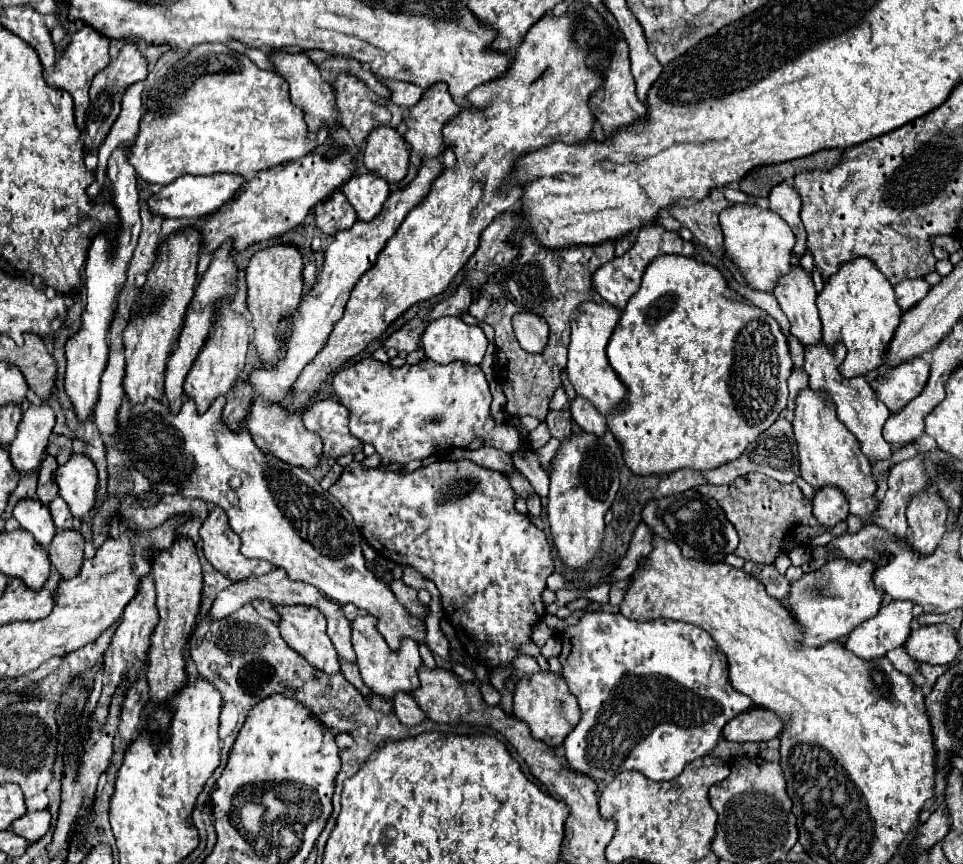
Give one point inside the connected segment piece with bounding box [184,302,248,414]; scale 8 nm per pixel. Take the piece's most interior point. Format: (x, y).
(216, 370)

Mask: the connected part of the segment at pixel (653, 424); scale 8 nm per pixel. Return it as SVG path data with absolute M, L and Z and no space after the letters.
M666 254L666 256L654 258L654 262L648 264L640 290L628 300L628 306L622 312L622 318L620 318L620 322L618 322L610 342L606 346L606 356L608 356L612 370L616 372L616 376L620 378L620 382L628 390L626 398L616 406L618 410L614 410L606 416L608 428L614 434L614 438L622 444L622 456L624 456L626 466L638 476L670 474L670 472L676 472L680 468L712 470L712 468L718 468L726 462L732 462L738 456L742 456L746 446L750 442L754 442L758 438L758 434L762 434L766 428L770 428L774 424L774 420L778 418L778 414L786 408L786 400L788 400L786 380L792 372L792 358L790 358L786 336L780 332L778 322L772 316L768 316L764 310L748 304L742 296L732 292L728 288L728 282L724 280L724 276L714 266L698 264L694 258Z

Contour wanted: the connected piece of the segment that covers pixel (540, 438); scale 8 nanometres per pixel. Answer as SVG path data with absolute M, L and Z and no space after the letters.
M540 422L538 428L534 428L534 430L530 432L530 446L532 446L534 450L540 450L548 440L550 440L550 432L548 432L546 424Z

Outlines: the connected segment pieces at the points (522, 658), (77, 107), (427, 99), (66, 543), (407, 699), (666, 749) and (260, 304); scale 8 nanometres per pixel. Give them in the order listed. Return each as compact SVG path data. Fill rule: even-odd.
M518 655L513 662L513 666L515 669L522 670L524 674L528 674L528 676L532 676L532 674L536 674L540 670L538 662L528 655Z
M82 26L76 34L72 34L72 42L70 46L64 50L64 54L58 58L58 68L54 68L54 72L46 78L46 82L54 88L66 90L72 98L74 98L74 114L76 114L76 124L81 132L86 128L86 108L88 108L88 88L92 84L92 78L106 68L106 64L110 62L110 54L108 54L108 46L110 46L110 38L102 36L100 32L96 32L90 26Z
M434 84L434 86L430 86L430 88L422 94L420 102L410 108L408 118L406 118L408 130L406 130L404 138L406 138L406 142L408 142L408 146L410 146L410 150L412 150L414 154L418 154L422 160L424 160L424 158L438 158L438 156L446 150L446 142L444 142L444 138L442 138L442 128L444 128L450 120L454 120L454 118L460 114L460 110L462 110L462 108L452 100L452 96L450 96L446 84Z
M56 530L46 552L50 564L64 578L72 578L80 572L84 562L84 538L76 530Z
M396 696L394 698L394 714L404 726L416 726L426 720L426 714L420 710L412 696Z
M588 612L586 634L578 624L566 628L558 638L562 642L562 676L582 710L578 726L564 740L564 756L570 768L592 780L610 782L626 770L636 770L654 782L674 780L688 762L706 756L716 746L726 722L752 708L752 700L730 686L726 656L698 626L678 620L636 622L622 614ZM718 664L722 672L716 676Z
M270 246L258 250L246 268L248 312L254 326L254 346L264 364L276 364L282 358L282 334L278 332L280 318L292 314L302 298L302 254L294 246Z

